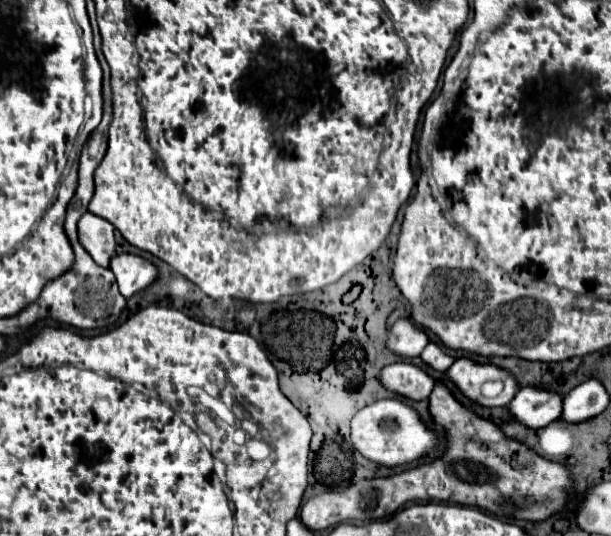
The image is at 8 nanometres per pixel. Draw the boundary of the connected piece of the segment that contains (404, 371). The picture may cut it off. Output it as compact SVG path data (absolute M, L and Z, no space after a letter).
M398 361L384 367L380 381L386 389L412 401L428 399L434 387L434 379L420 365L412 365L406 361Z

